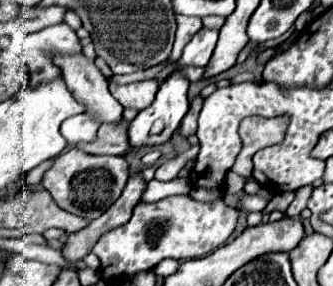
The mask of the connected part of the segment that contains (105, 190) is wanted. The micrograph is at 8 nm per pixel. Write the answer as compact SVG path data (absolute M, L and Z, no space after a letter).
M77 147L65 151L59 155L55 165L45 173L43 177L43 187L51 193L57 205L61 209L81 215L87 221L97 219L103 215L115 199L121 195L125 183L127 183L127 161L123 157L111 157L111 155L89 155Z

